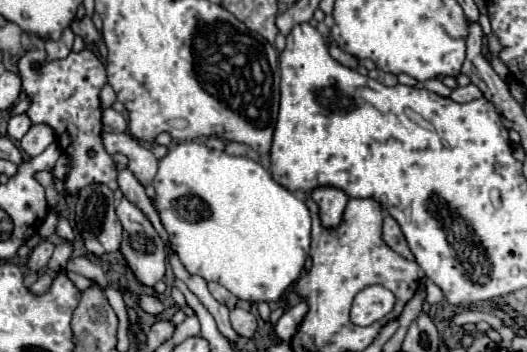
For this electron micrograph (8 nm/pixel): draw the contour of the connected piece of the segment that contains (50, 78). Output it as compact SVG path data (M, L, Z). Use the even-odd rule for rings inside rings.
M29 50L19 58L19 74L23 80L23 92L31 100L27 116L33 124L47 124L55 130L57 144L63 154L69 156L71 170L65 178L65 190L69 196L77 196L81 188L89 184L107 184L111 190L117 190L117 168L111 156L103 148L101 138L101 100L99 92L107 84L103 62L89 50L71 52L63 60L47 60L45 50ZM33 62L41 62L41 70L35 76L31 68ZM93 148L95 156L89 158L87 150Z

